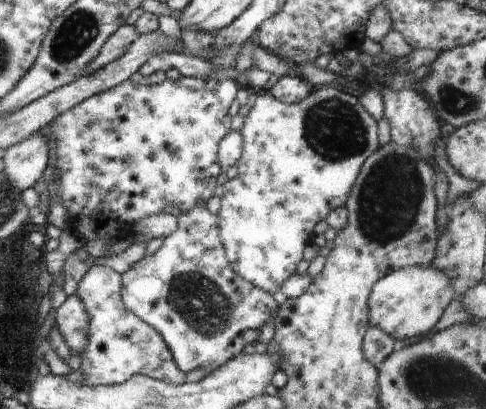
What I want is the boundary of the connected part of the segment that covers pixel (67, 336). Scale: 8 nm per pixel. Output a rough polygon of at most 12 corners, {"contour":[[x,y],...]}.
{"contour":[[77,294],[56,309],[56,328],[71,352],[88,344],[88,316]]}

